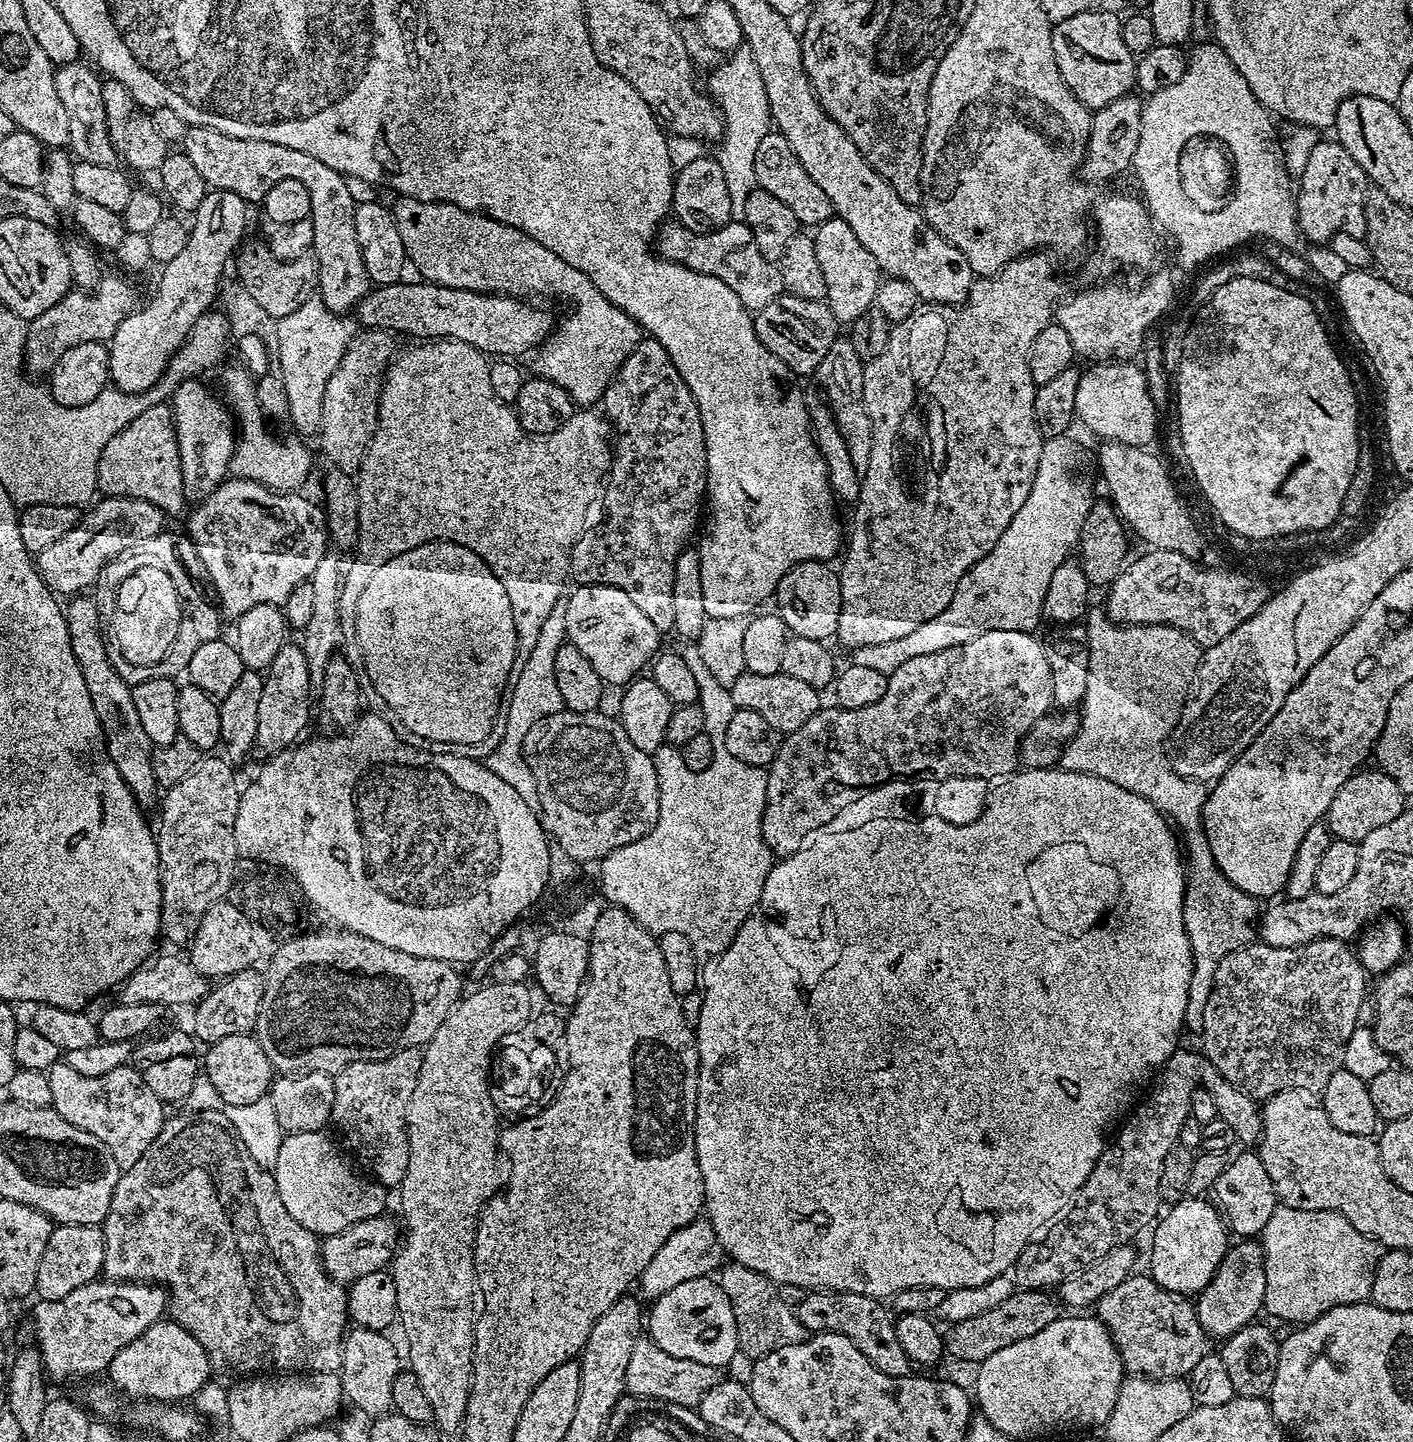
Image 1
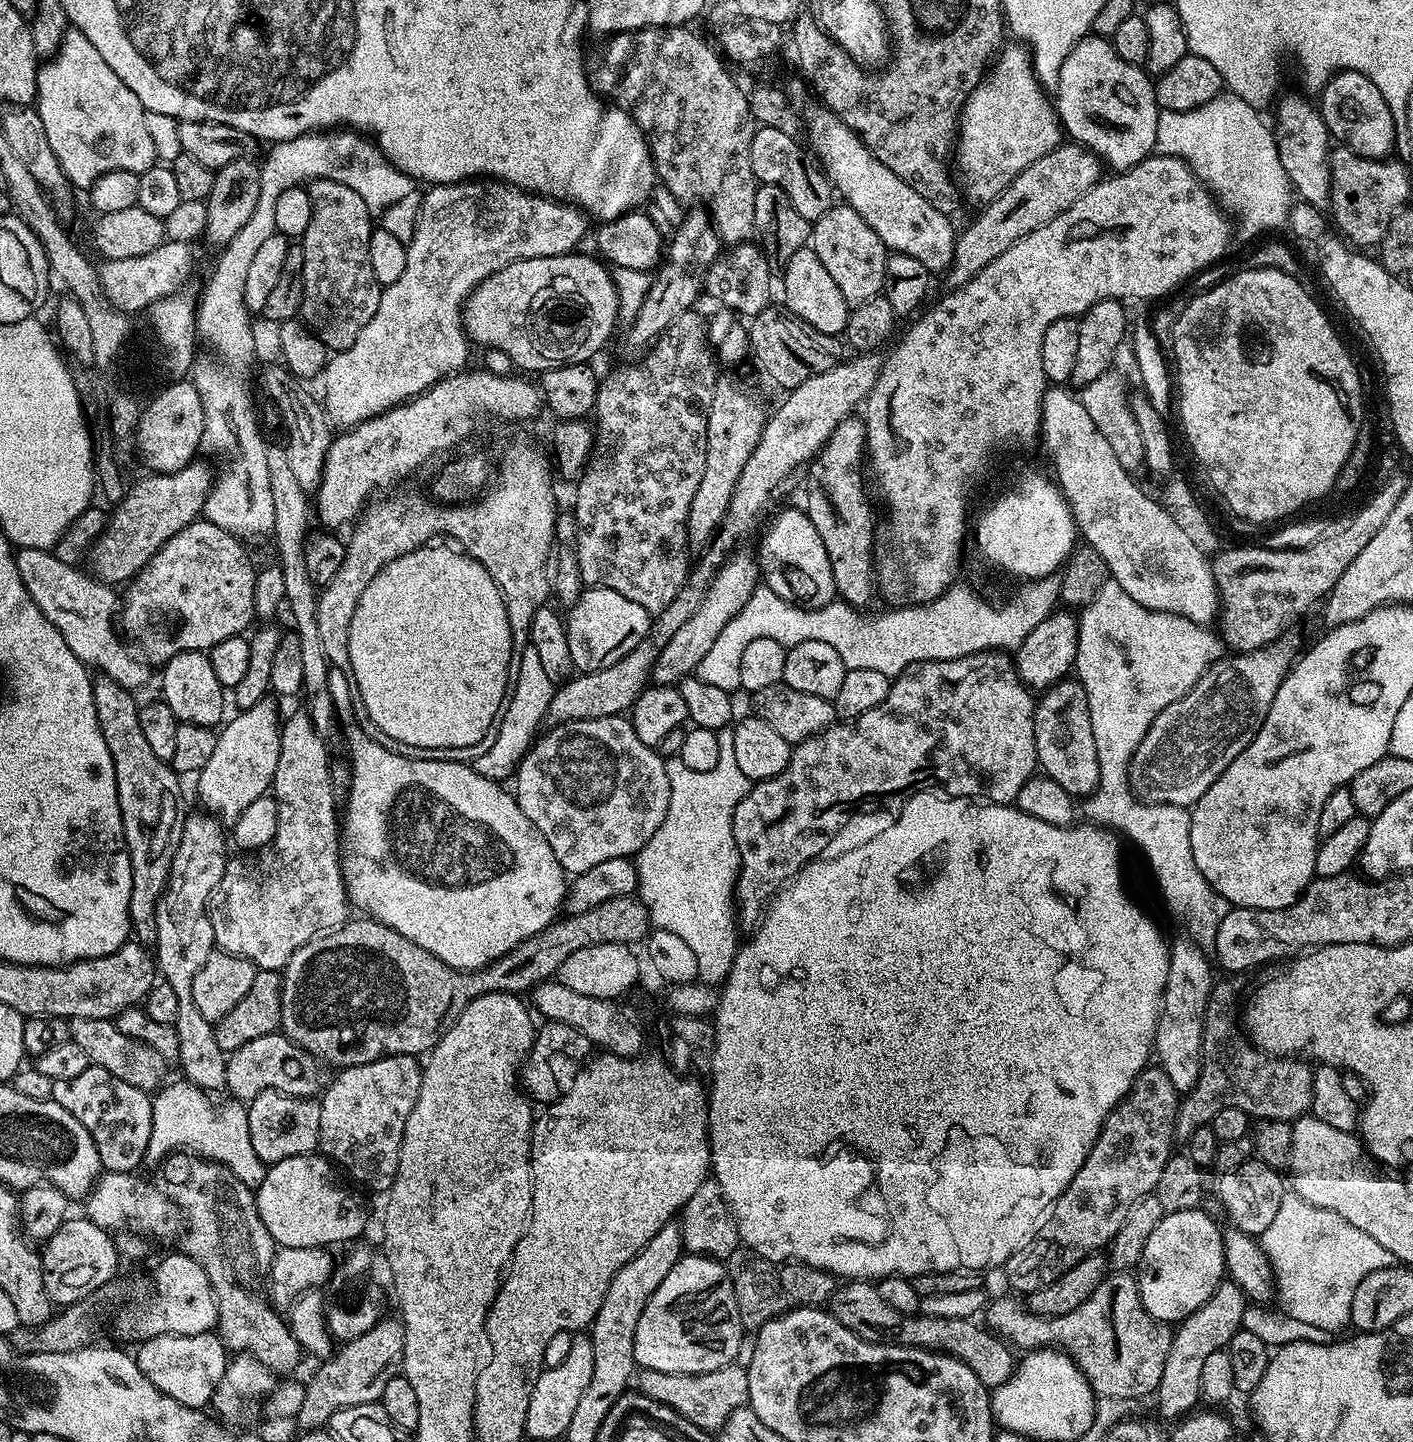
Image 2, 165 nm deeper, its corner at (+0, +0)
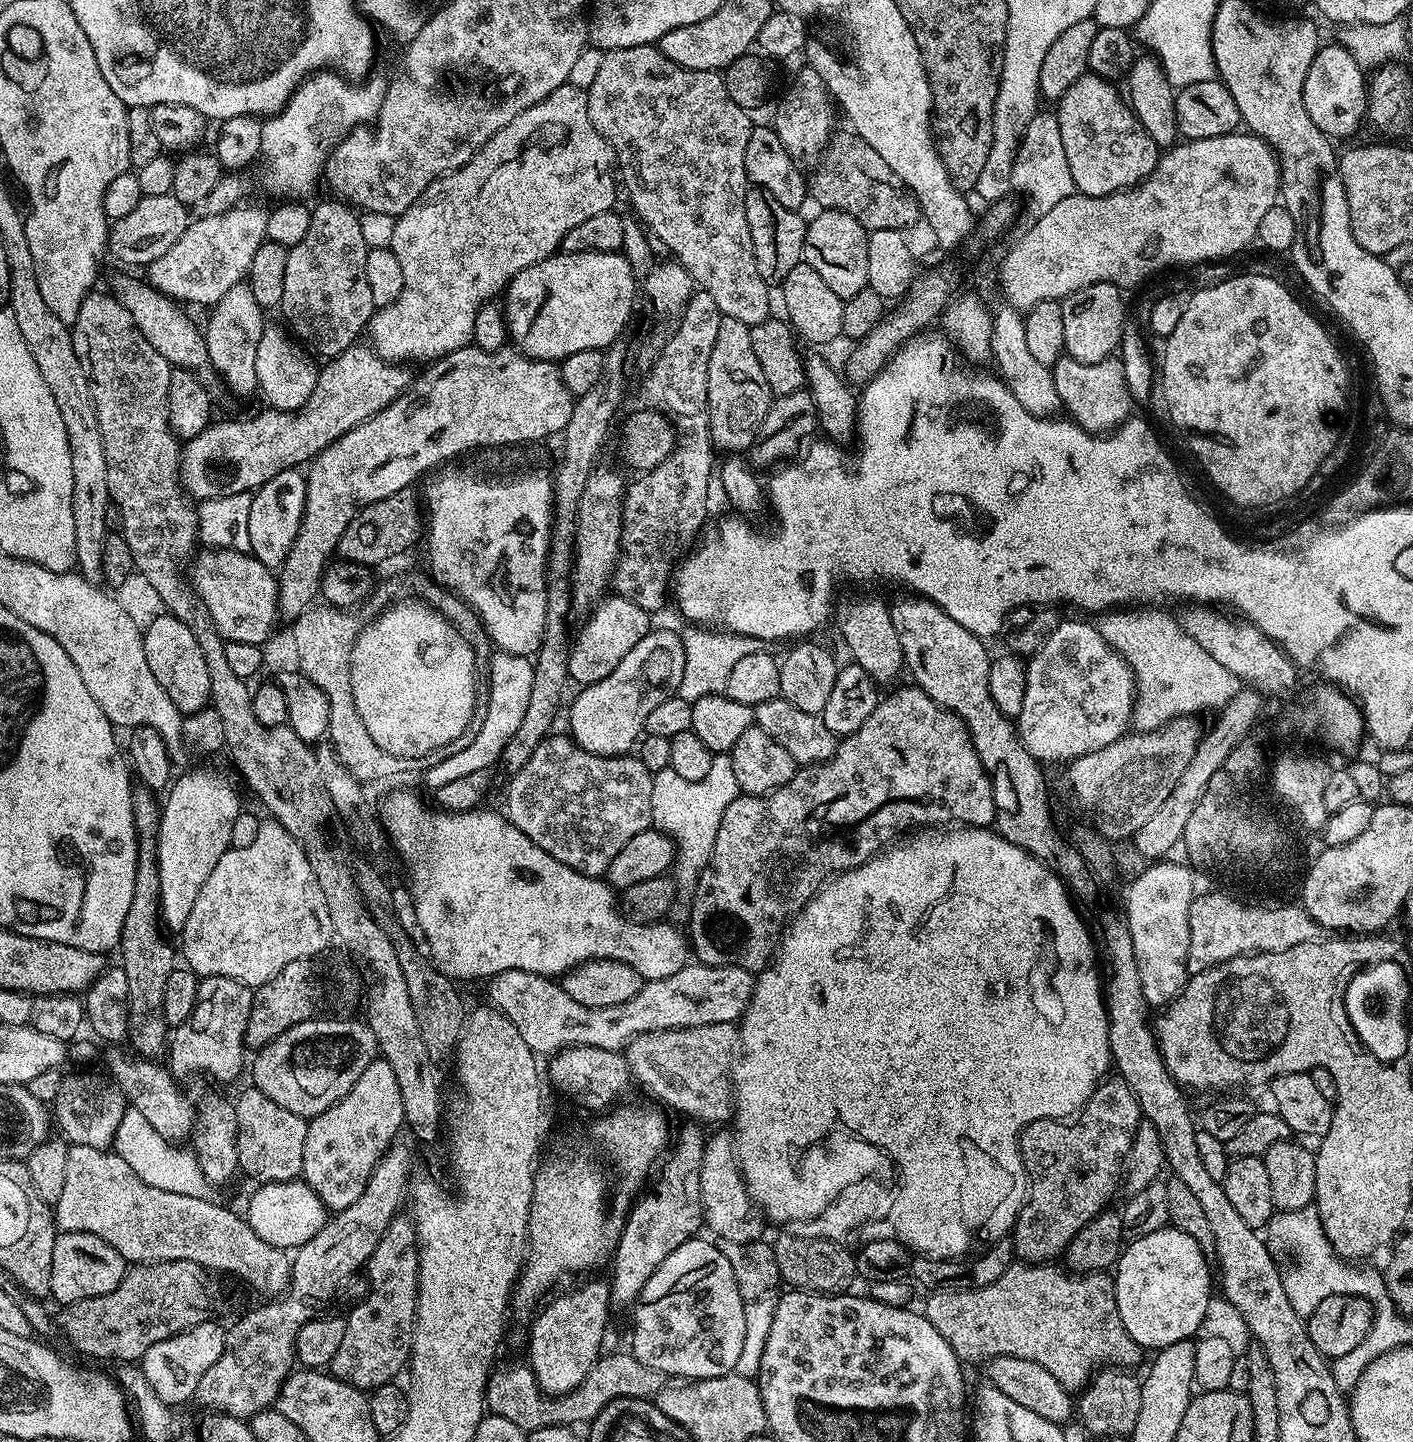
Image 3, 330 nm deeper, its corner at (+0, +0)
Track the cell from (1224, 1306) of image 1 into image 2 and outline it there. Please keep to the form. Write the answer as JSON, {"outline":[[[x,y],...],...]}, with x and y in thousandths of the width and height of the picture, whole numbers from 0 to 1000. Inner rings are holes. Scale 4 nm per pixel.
{"outline":[[[865,889],[861,892],[861,897],[851,906],[848,906],[845,911],[835,916],[829,925],[828,939],[825,939],[825,950],[822,950],[822,958],[817,966],[817,971],[821,973],[821,979],[825,984],[832,985],[843,980],[846,973],[850,973],[851,947],[854,945],[855,940],[868,936],[870,928],[878,923],[881,906],[880,895],[873,890]]]}

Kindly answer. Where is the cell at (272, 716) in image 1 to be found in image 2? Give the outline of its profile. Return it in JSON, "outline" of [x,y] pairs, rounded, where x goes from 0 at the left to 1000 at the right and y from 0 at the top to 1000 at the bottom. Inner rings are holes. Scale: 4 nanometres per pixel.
{"outline":[[[188,484],[180,490],[168,493],[168,497],[155,506],[151,523],[149,523],[149,528],[146,528],[138,539],[139,549],[144,557],[144,562],[152,566],[159,573],[166,571],[177,556],[185,553],[192,547],[194,534],[197,534],[200,501],[195,487],[195,485]]]}

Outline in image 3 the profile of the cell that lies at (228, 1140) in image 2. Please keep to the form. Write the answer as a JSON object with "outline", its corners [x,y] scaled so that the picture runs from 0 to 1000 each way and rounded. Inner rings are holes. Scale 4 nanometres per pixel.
{"outline":[[[91,768],[88,773],[82,787],[81,798],[92,808],[92,811],[95,811],[98,817],[100,817],[100,820],[112,822],[112,825],[120,825],[120,828],[134,828],[134,831],[151,831],[151,822],[147,820],[139,800],[112,786],[112,784],[109,784],[109,781],[106,781],[106,778],[103,778],[103,775],[100,775],[96,768]]]}

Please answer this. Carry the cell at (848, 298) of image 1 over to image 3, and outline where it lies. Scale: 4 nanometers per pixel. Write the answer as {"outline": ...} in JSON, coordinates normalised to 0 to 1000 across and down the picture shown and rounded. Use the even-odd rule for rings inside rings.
{"outline":[[[580,146],[578,148],[575,153],[571,153],[568,180],[574,186],[579,187],[579,190],[582,190],[590,204],[593,204],[597,209],[600,208],[614,199],[615,159],[610,157],[604,150],[598,147]]]}

